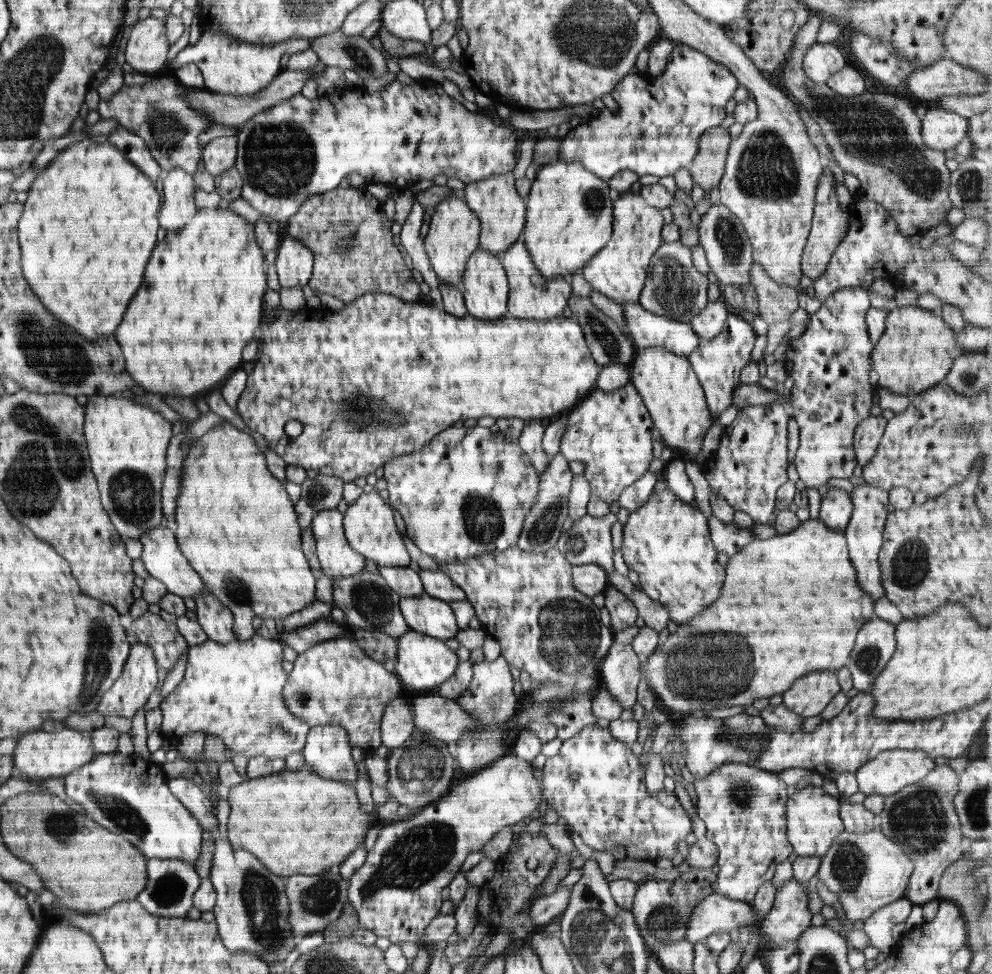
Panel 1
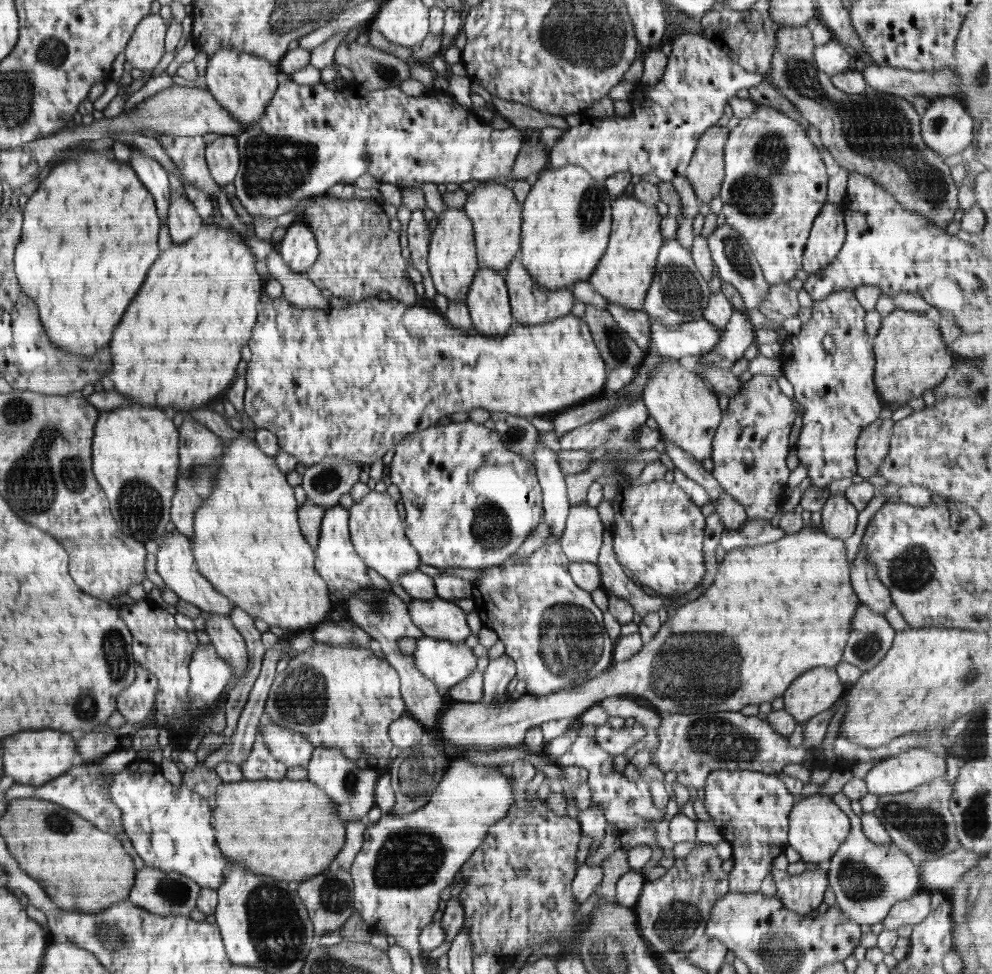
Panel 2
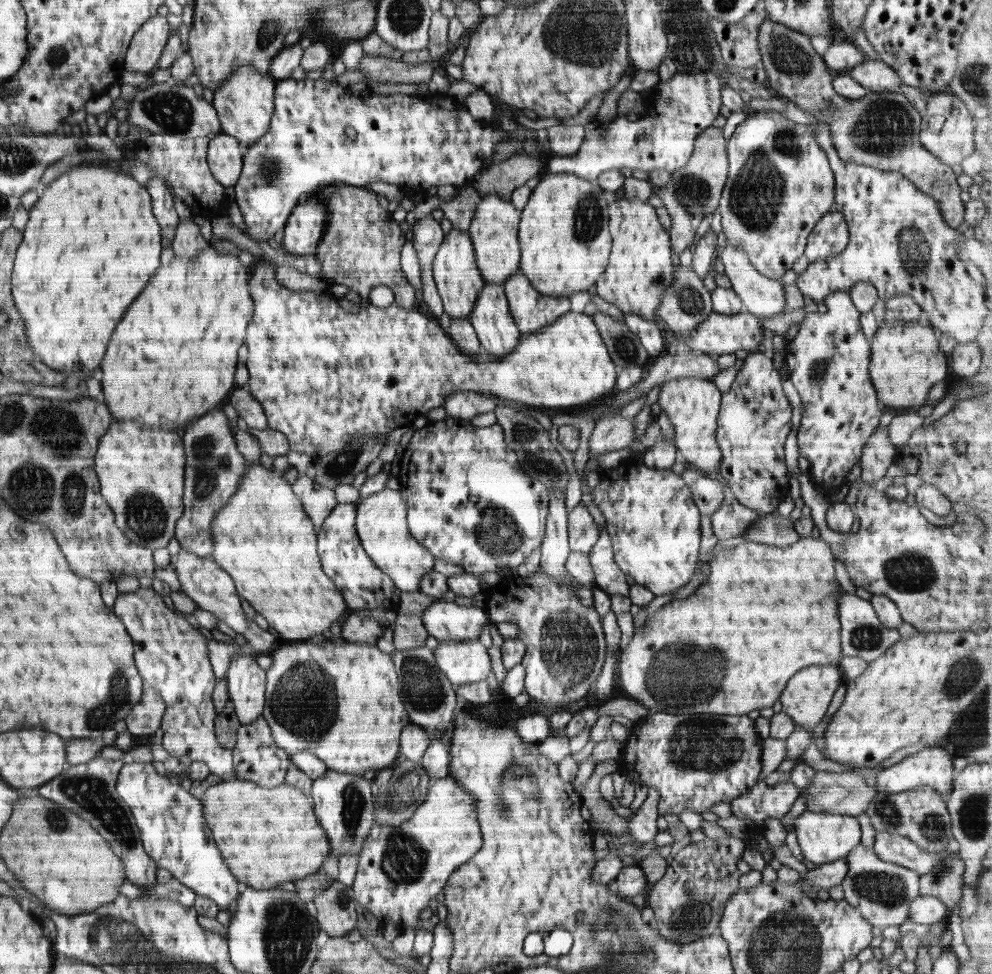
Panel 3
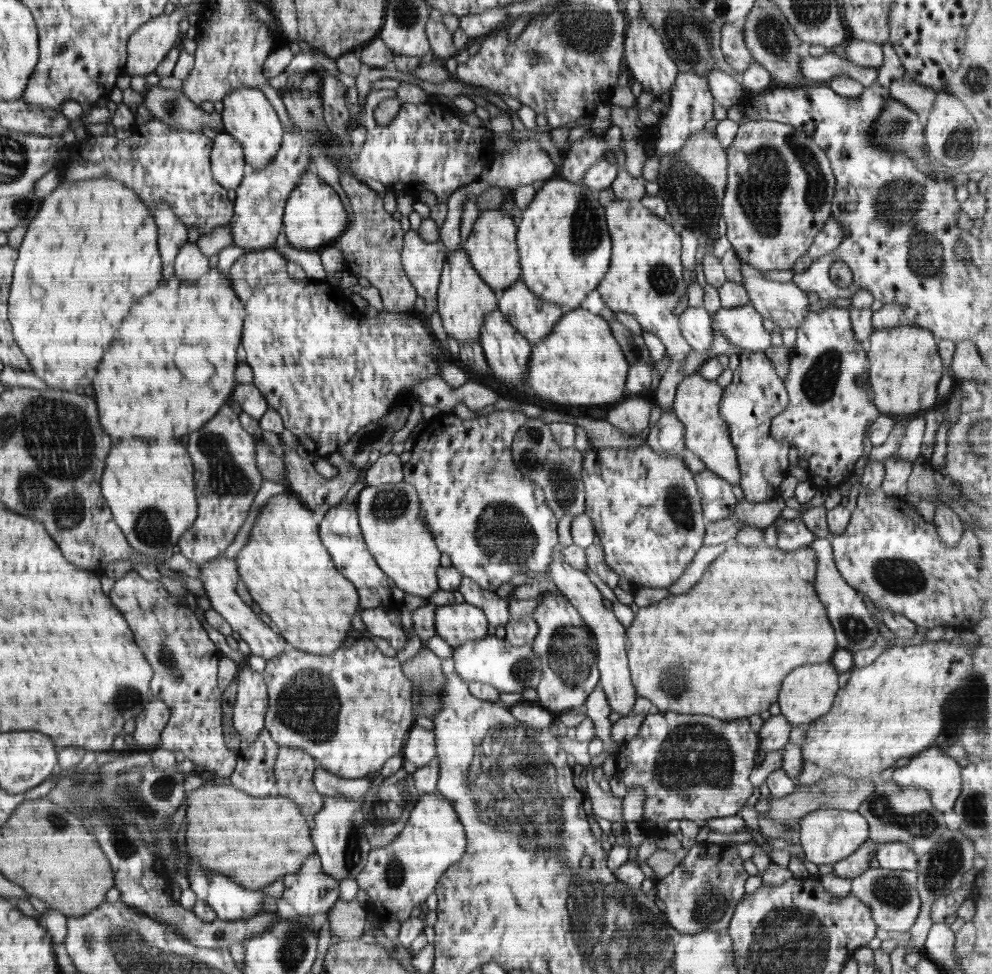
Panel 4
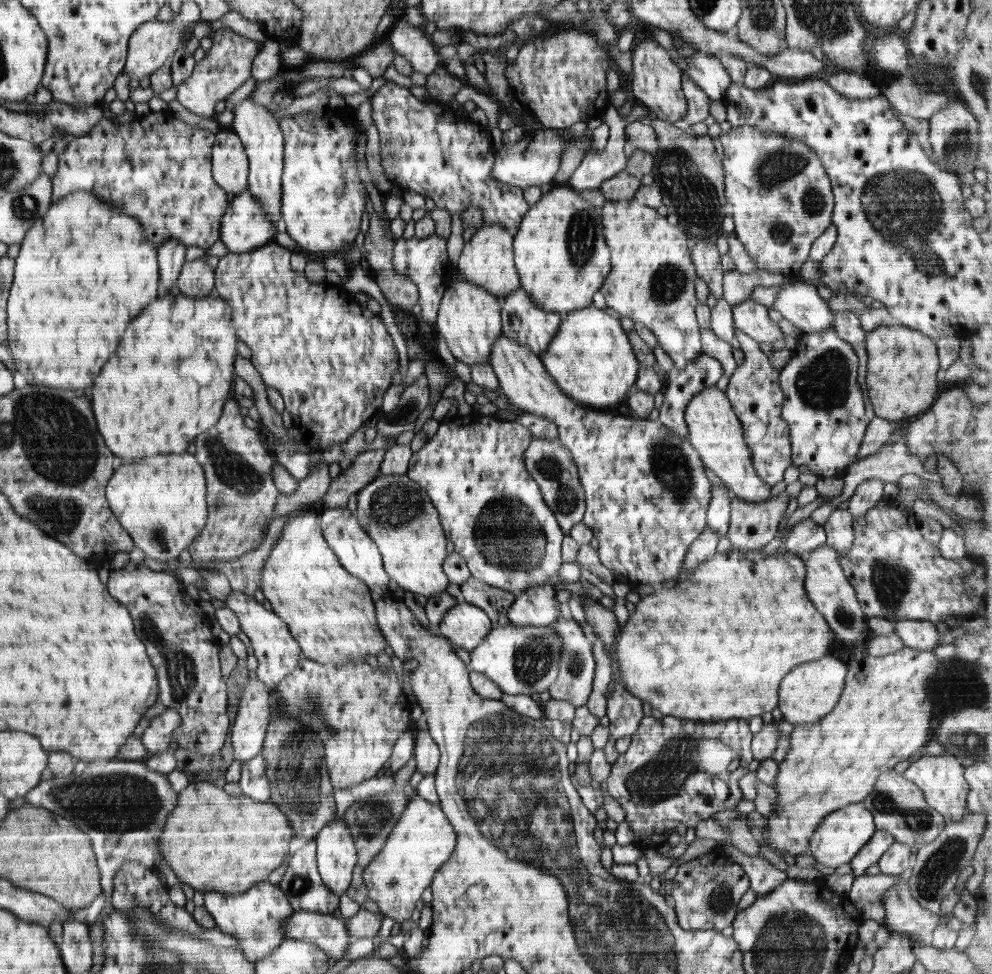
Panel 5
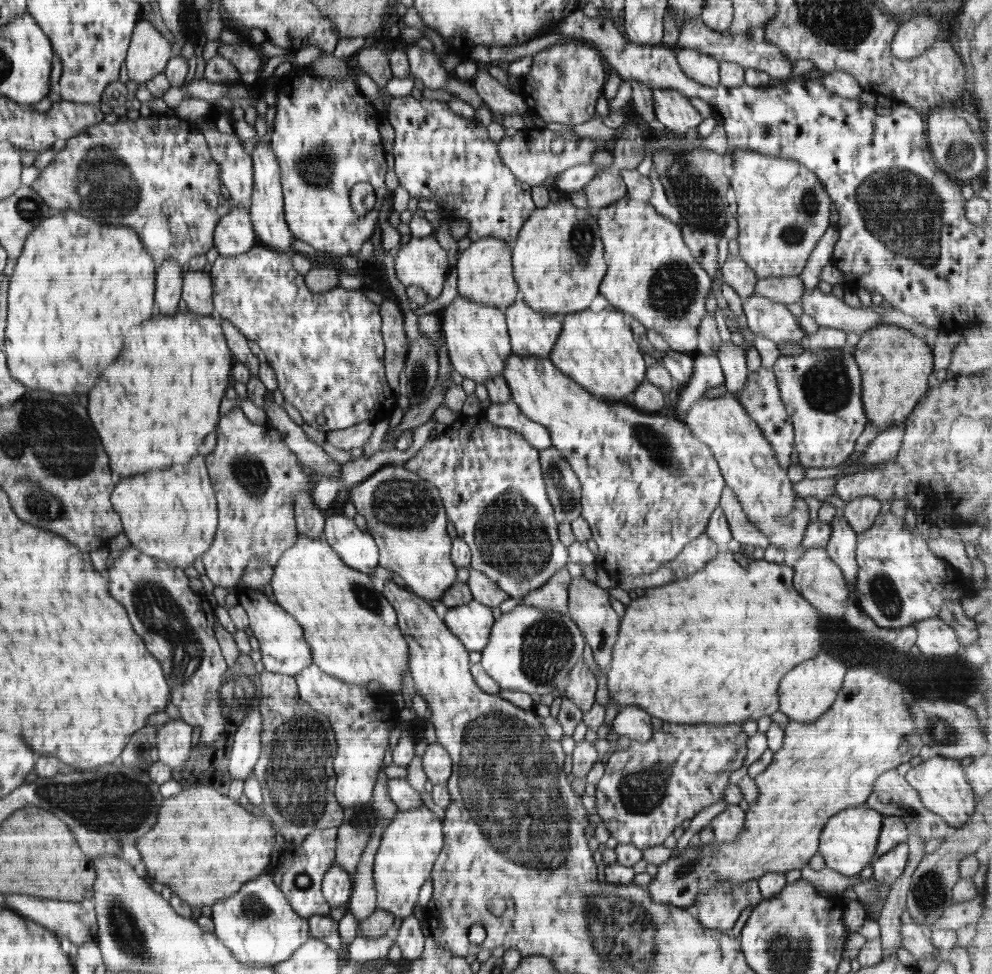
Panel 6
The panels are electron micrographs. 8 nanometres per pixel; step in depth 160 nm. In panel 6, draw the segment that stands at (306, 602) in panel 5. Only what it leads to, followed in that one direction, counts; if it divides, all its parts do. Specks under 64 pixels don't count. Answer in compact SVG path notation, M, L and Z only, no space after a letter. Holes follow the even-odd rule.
M298 533L295 543L279 556L278 562L273 568L270 586L272 586L274 596L276 596L276 602L301 624L305 634L304 638L306 639L312 653L313 663L318 665L322 669L322 672L326 672L326 674L335 676L344 682L352 684L367 686L369 682L378 682L378 684L383 688L382 693L390 694L398 692L398 690L401 691L402 673L409 671L409 668L407 667L409 656L408 645L405 643L404 637L401 635L399 626L397 625L396 611L391 607L391 604L386 600L386 597L381 593L381 591L375 589L372 577L360 572L359 570L346 566L346 564L342 562L340 556L338 556L338 553L330 546L330 543L326 538L315 539L314 537Z

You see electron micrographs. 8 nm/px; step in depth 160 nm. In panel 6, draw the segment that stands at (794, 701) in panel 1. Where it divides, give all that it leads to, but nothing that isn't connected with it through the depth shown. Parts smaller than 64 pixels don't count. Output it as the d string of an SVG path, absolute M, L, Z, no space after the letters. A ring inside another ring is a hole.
M820 652L814 658L798 664L780 681L777 690L780 712L795 722L812 723L818 720L834 704L847 669L840 659L828 652Z

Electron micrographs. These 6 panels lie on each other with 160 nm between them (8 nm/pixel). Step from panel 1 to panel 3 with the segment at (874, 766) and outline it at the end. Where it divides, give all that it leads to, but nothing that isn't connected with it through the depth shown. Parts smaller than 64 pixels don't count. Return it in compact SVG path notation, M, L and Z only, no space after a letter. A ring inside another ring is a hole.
M936 744L926 746L921 752L909 755L898 764L883 769L876 778L877 792L899 794L918 787L930 787L932 790L936 790L940 796L946 798L953 788L954 758L955 755L947 753L947 750L944 750L944 746L936 746Z

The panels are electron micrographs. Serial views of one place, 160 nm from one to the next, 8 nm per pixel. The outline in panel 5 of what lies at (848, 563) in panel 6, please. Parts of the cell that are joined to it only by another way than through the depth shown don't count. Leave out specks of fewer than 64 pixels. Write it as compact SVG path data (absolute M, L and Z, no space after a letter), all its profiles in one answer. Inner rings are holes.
M834 508L830 518L823 524L826 530L826 544L834 547L842 556L854 543L853 516L848 509Z

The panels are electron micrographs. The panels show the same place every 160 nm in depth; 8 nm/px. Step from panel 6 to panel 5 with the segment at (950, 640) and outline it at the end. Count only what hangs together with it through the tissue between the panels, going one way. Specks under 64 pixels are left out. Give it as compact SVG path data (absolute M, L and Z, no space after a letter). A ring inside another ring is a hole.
M897 620L894 632L908 648L932 651L940 638L934 622L922 620Z

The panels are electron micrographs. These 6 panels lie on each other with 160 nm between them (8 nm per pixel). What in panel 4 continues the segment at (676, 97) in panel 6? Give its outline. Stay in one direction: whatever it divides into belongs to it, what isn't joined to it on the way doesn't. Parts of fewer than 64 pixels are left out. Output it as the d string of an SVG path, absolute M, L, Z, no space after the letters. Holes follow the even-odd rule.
M645 13L639 17L632 17L629 28L625 34L624 63L629 73L643 86L643 92L649 92L661 98L664 92L670 92L676 75L679 73L676 64L662 43L662 37L656 32L653 24L648 21Z

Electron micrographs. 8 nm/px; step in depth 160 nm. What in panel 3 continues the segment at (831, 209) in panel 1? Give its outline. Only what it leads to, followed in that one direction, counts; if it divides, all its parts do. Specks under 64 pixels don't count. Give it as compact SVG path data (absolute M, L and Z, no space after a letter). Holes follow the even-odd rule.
M834 209L828 211L808 236L805 255L809 263L826 261L843 252L849 242L849 230L844 215Z

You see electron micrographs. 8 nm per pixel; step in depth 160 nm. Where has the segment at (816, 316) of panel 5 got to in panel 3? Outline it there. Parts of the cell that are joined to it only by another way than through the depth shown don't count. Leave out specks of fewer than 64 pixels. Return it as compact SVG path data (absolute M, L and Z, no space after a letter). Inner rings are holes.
M726 244L722 254L720 254L720 261L724 264L724 273L730 279L731 288L736 292L742 301L744 312L758 316L758 319L772 318L786 313L786 301L784 298L784 285L778 280L771 280L752 266L746 252L738 250L732 244Z

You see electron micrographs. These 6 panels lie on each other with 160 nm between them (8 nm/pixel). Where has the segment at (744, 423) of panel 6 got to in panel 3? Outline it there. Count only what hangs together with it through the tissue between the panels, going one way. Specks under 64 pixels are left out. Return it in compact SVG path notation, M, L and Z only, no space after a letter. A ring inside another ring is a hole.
M681 377L664 383L658 394L658 406L674 425L675 446L690 467L714 475L721 465L721 450L718 446L717 420L722 394L714 381L695 377Z

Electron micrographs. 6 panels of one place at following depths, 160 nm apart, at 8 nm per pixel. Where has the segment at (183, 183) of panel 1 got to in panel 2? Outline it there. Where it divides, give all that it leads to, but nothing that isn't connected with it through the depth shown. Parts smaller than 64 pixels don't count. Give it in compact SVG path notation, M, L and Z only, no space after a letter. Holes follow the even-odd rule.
M171 192L167 220L174 244L184 244L190 240L204 221L187 195L180 192Z

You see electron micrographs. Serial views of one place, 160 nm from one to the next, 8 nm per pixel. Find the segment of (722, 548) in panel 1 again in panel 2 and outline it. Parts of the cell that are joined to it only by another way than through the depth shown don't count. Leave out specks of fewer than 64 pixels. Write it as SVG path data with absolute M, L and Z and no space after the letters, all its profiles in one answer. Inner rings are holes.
M754 375L750 381L742 382L742 387L736 397L729 400L726 411L722 412L721 423L713 438L711 459L714 463L713 477L734 500L737 500L747 512L748 520L739 530L724 530L720 538L720 546L724 550L734 550L740 547L750 547L774 542L782 538L784 531L774 528L771 518L782 510L785 490L788 487L789 472L786 466L790 445L790 431L796 420L793 400L785 396L776 379L770 375Z

